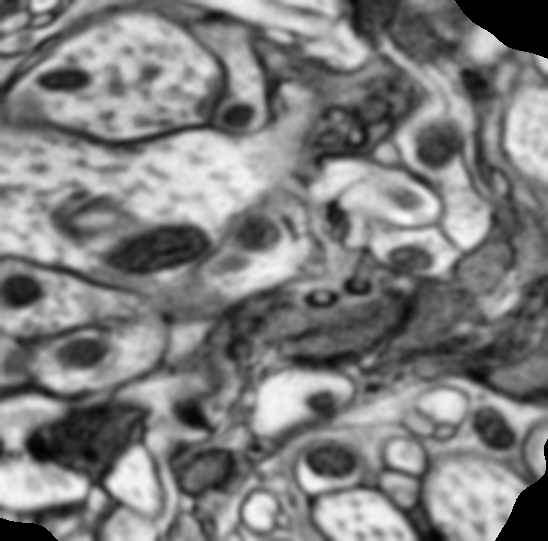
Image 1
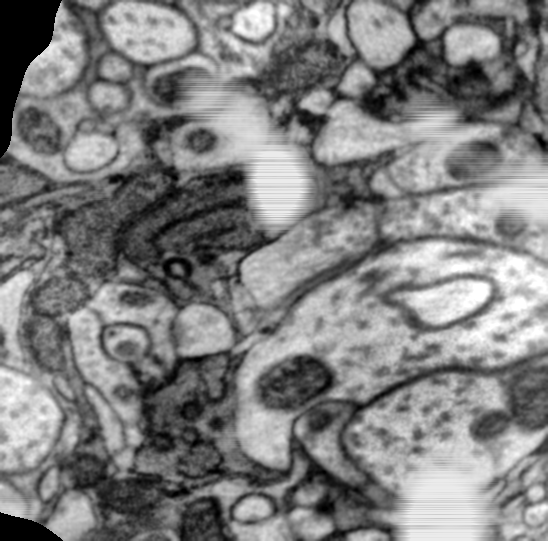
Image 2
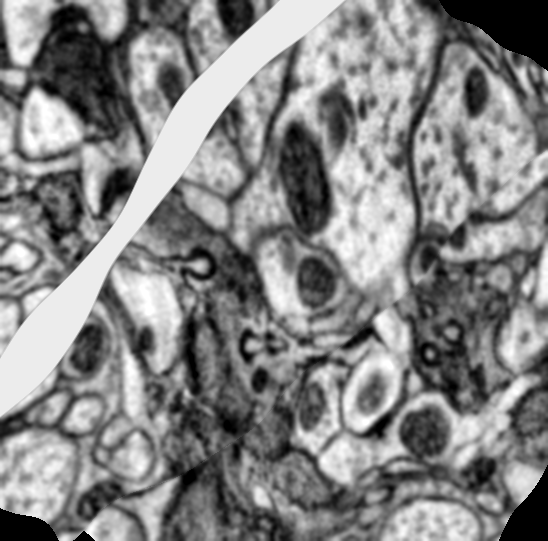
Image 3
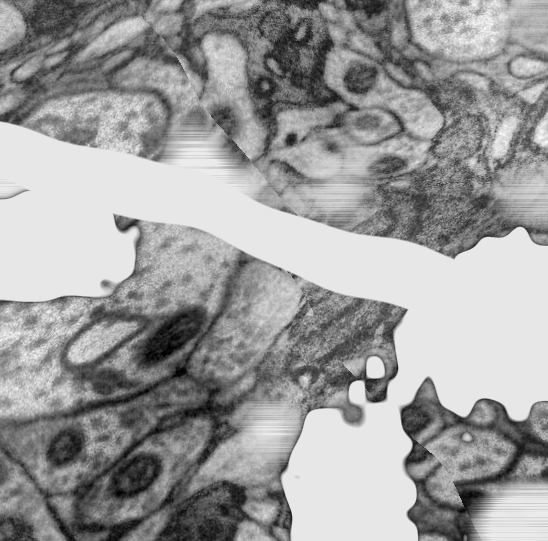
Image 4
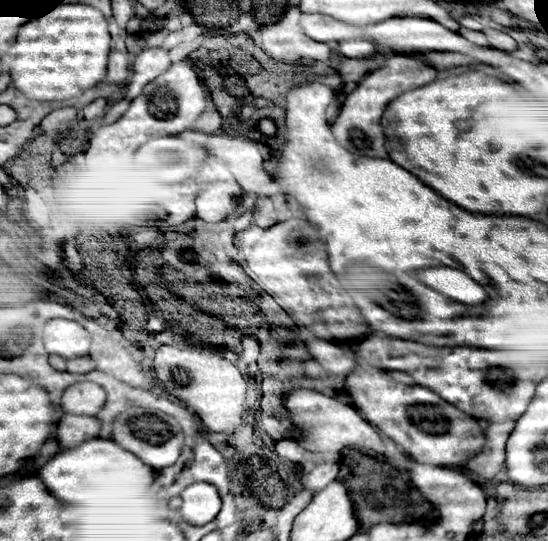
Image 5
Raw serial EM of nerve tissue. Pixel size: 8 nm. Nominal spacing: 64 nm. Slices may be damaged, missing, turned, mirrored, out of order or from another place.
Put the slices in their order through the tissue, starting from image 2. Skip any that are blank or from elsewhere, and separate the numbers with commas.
2, 4, 5, 1, 3

